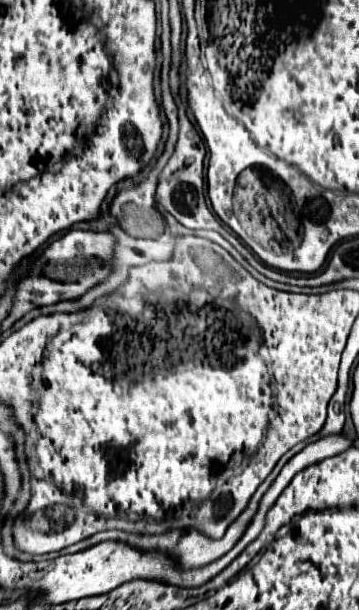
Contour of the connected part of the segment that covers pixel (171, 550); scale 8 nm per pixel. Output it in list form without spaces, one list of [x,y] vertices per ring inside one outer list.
[[[254,493],[254,497],[250,499],[246,511],[228,527],[226,535],[224,535],[222,539],[218,539],[218,541],[212,541],[212,539],[200,535],[200,533],[194,531],[194,529],[188,529],[188,531],[168,531],[166,535],[130,535],[130,533],[124,533],[124,531],[104,531],[104,533],[92,535],[90,539],[86,539],[86,541],[82,541],[82,543],[76,543],[76,545],[72,545],[72,547],[68,547],[68,549],[52,552],[50,555],[46,555],[46,559],[54,559],[54,557],[61,555],[78,553],[78,551],[84,551],[84,549],[92,547],[92,545],[98,543],[98,541],[108,541],[108,539],[112,539],[112,541],[128,543],[128,545],[132,545],[134,549],[140,549],[140,551],[148,551],[148,553],[166,553],[168,557],[172,557],[172,561],[176,561],[176,567],[178,567],[180,571],[200,569],[200,567],[204,567],[204,565],[208,565],[208,563],[220,559],[222,555],[226,555],[226,553],[236,545],[236,541],[238,541],[238,539],[242,537],[242,533],[246,531],[250,519],[254,517],[254,513],[256,513],[256,509],[258,509],[258,503],[260,503],[260,493]]]

